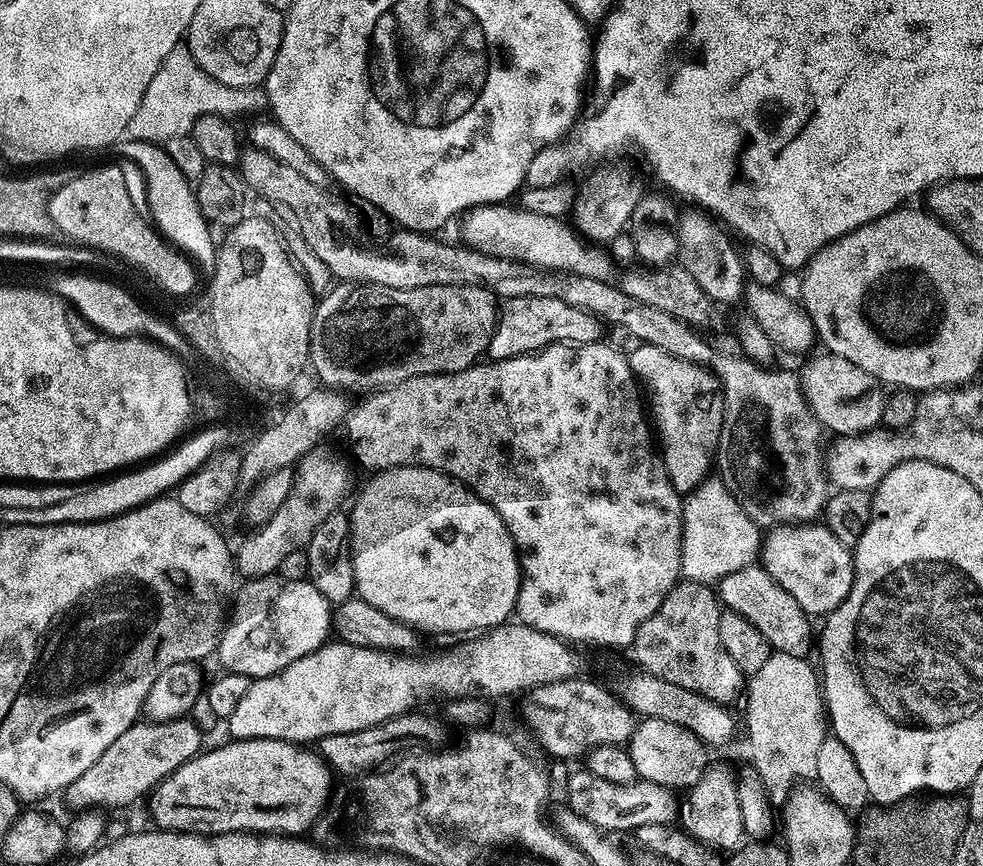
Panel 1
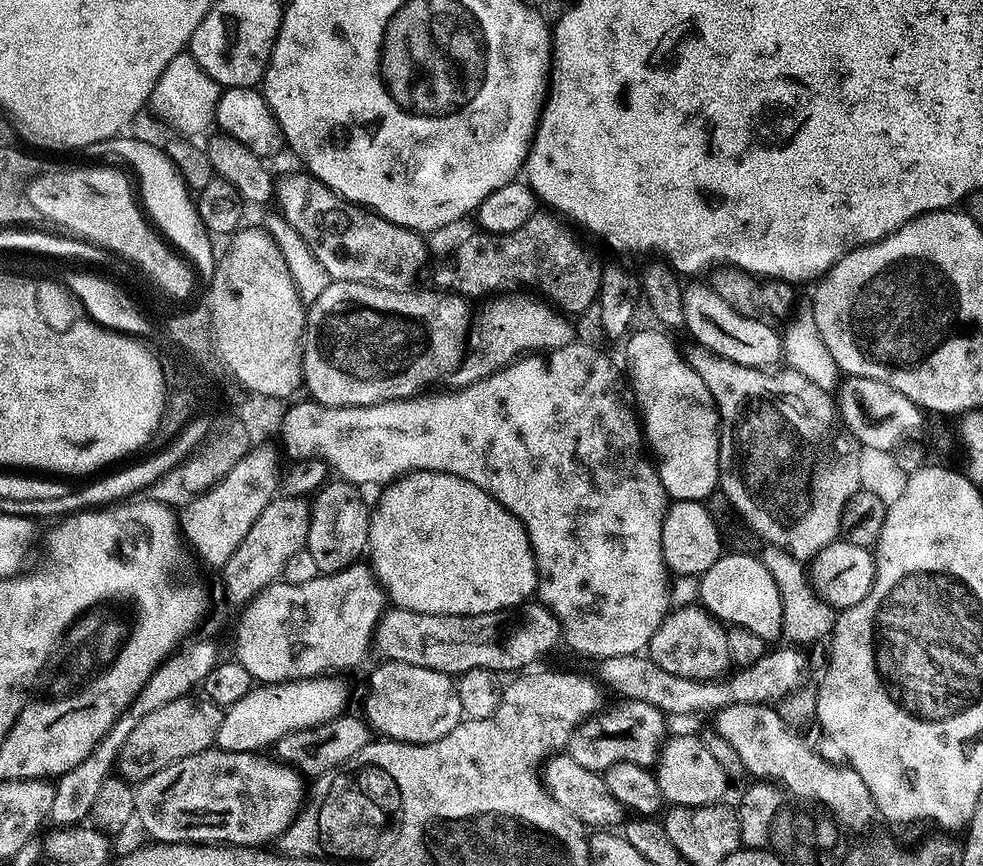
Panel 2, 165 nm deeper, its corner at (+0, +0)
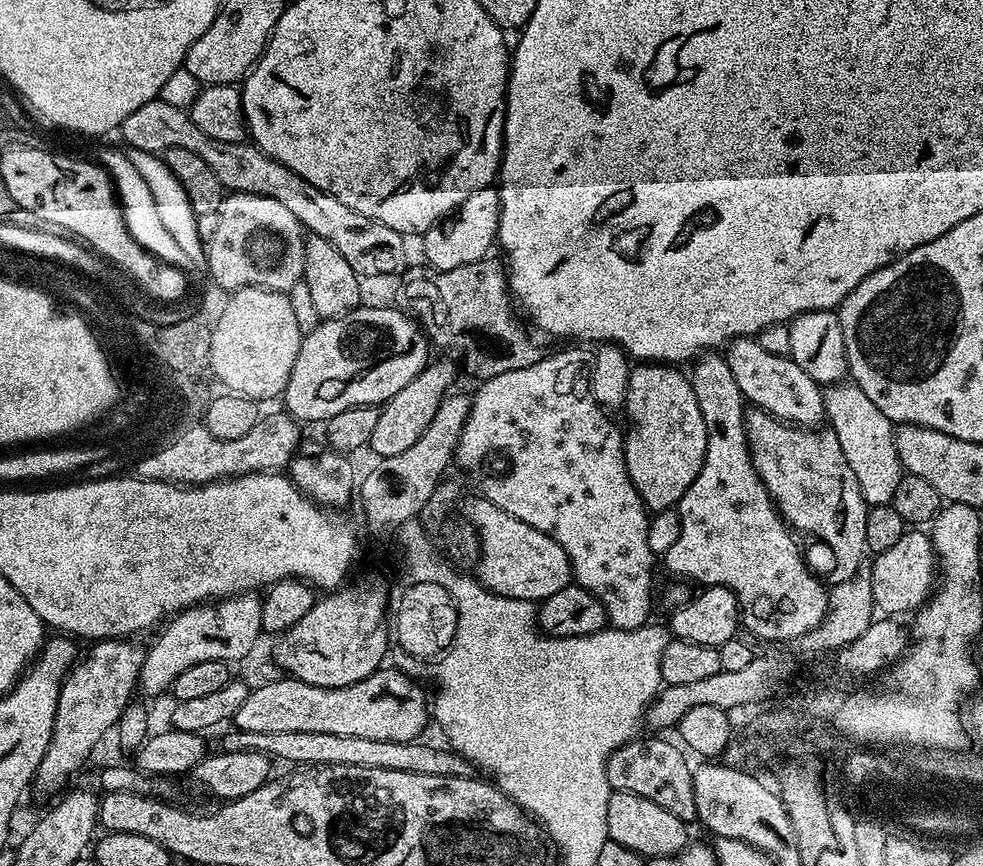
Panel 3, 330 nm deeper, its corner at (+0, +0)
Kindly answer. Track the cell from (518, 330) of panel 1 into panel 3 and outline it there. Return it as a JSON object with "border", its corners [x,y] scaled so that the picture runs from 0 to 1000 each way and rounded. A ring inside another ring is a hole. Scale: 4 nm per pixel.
{"border":[[[460,413],[452,415],[456,416],[440,415],[428,427],[425,436],[413,441],[413,446],[409,446],[409,450],[405,450],[405,455],[401,455],[401,460],[397,460],[387,471],[385,487],[380,491],[380,501],[376,501],[374,512],[379,528],[390,529],[397,524],[409,524],[409,520],[417,520],[417,515],[421,515],[421,510],[425,510],[425,506],[433,501],[437,487],[442,487],[442,476],[463,449],[460,447],[464,443],[465,417]]]}

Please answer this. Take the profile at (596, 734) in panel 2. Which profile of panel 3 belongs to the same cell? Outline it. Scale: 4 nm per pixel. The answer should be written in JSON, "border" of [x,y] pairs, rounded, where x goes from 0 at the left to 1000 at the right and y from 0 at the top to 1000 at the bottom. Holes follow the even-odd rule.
{"border":[[[663,848],[660,855],[648,852],[625,866],[619,878],[619,905],[628,915],[649,917],[661,921],[661,926],[669,926],[673,935],[682,935],[691,947],[707,948],[705,883],[700,883],[697,865],[691,858],[683,859],[667,850],[670,849]]]}

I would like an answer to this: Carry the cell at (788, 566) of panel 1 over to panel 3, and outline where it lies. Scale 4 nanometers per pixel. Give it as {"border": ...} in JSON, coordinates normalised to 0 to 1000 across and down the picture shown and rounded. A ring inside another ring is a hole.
{"border":[[[921,612],[918,621],[905,630],[905,635],[890,639],[891,647],[885,655],[887,667],[887,688],[891,692],[891,701],[899,709],[916,709],[911,707],[931,708],[932,703],[937,701],[943,694],[944,689],[950,682],[950,676],[954,670],[954,643],[952,636],[948,633],[948,621],[940,612]]]}

